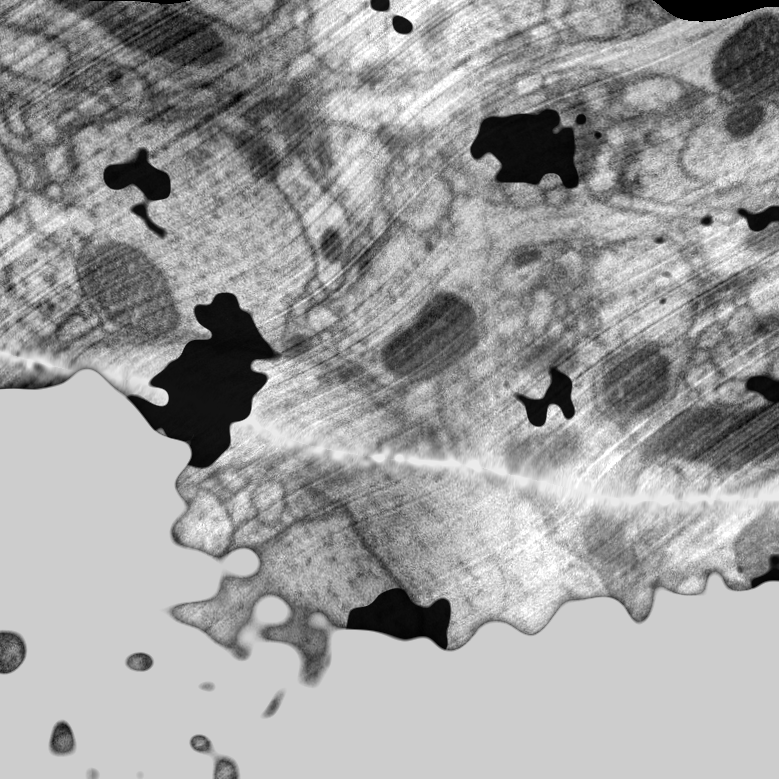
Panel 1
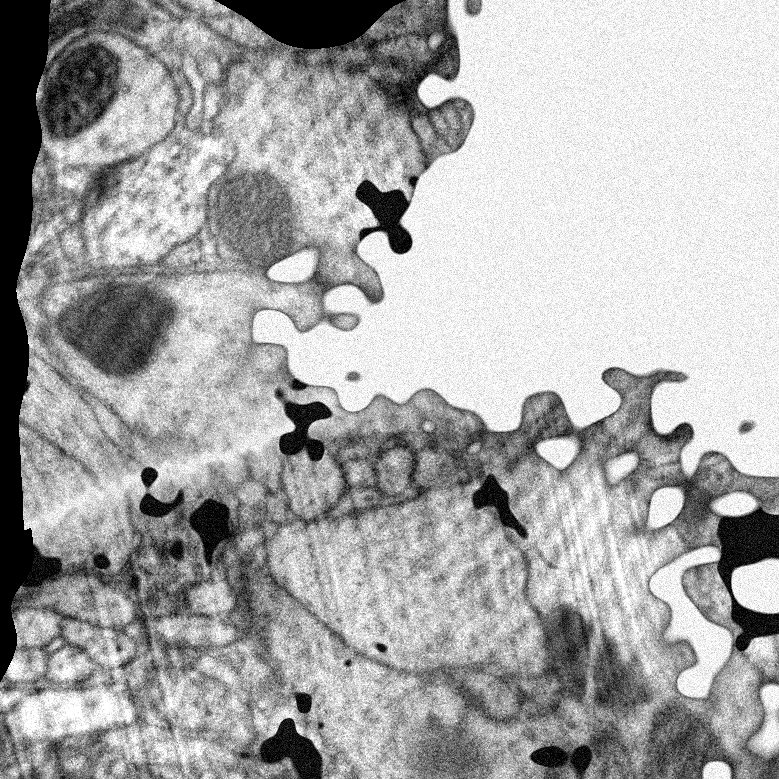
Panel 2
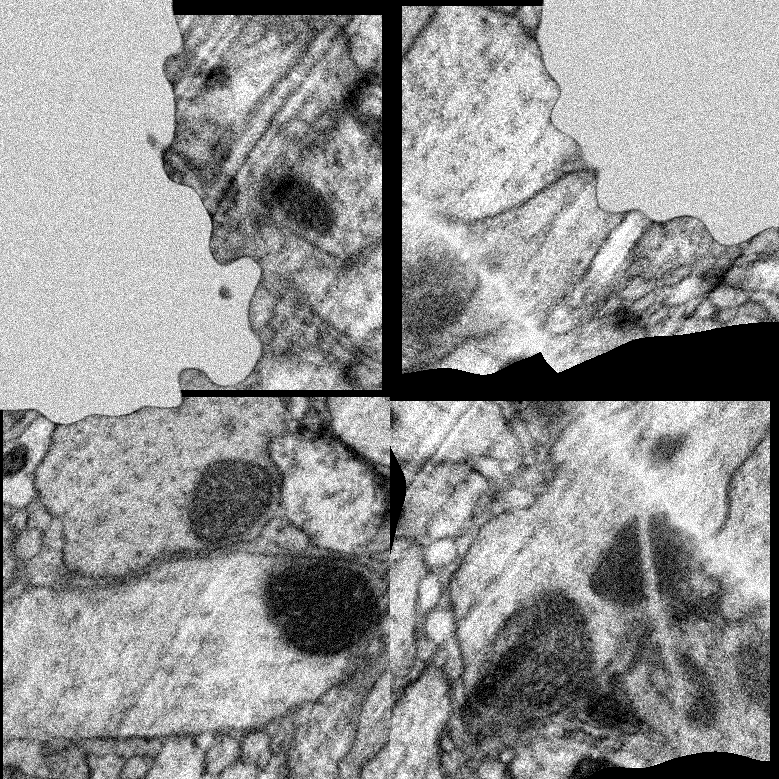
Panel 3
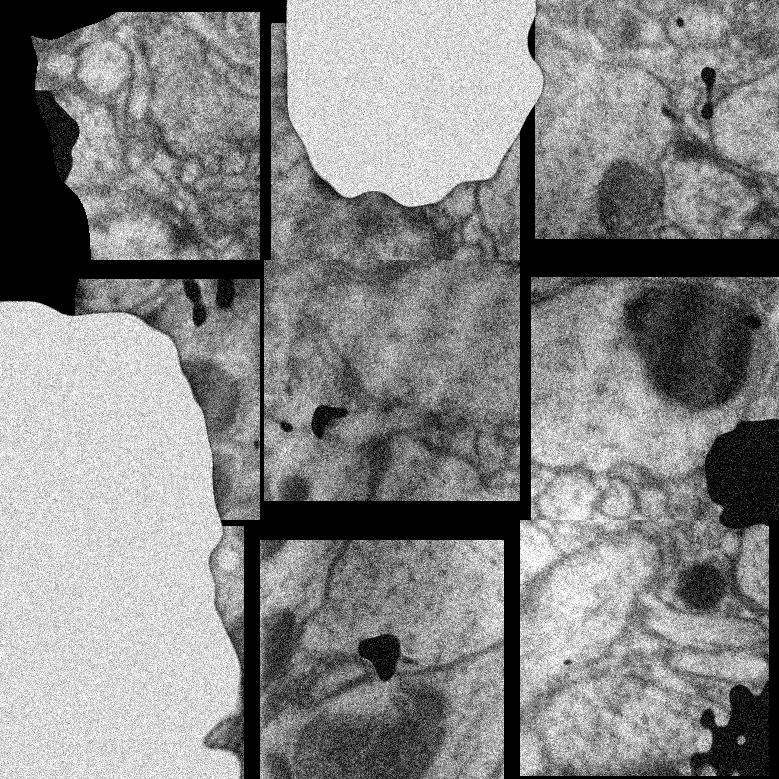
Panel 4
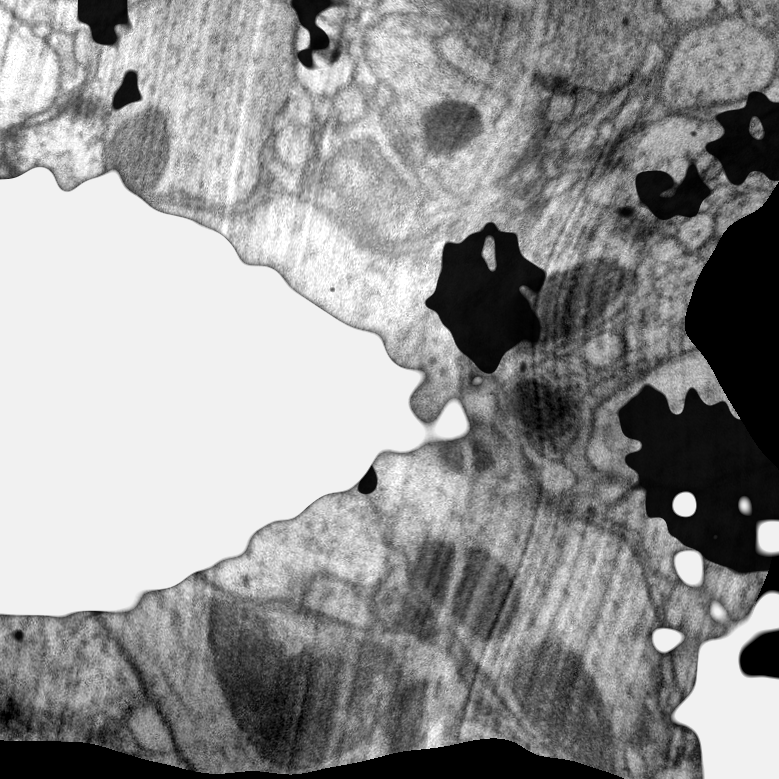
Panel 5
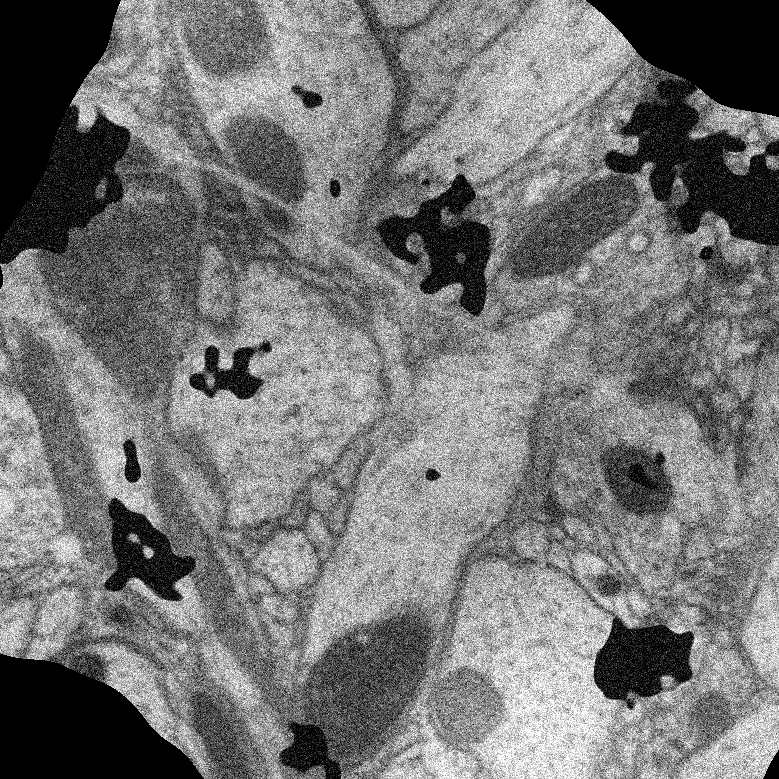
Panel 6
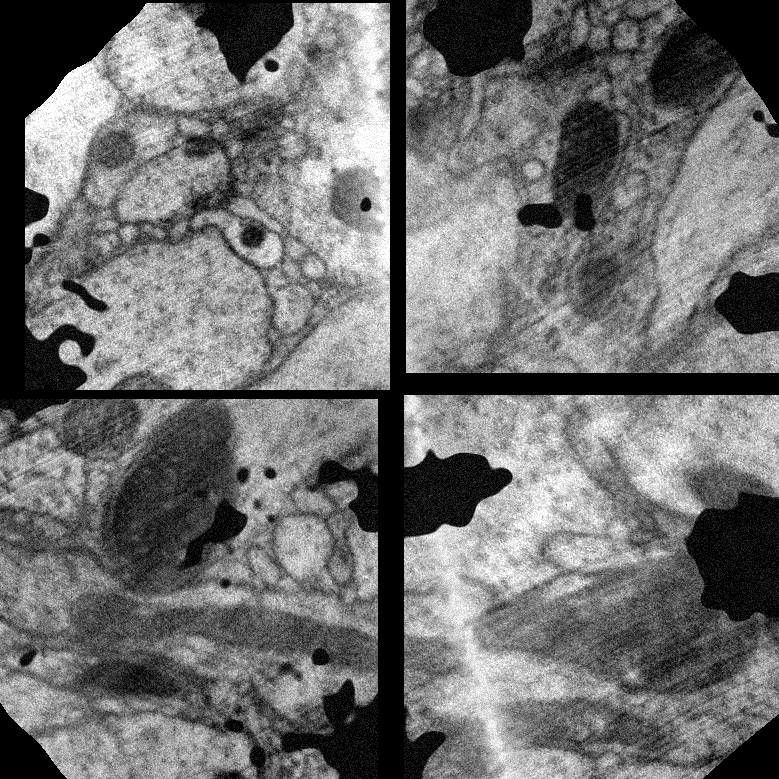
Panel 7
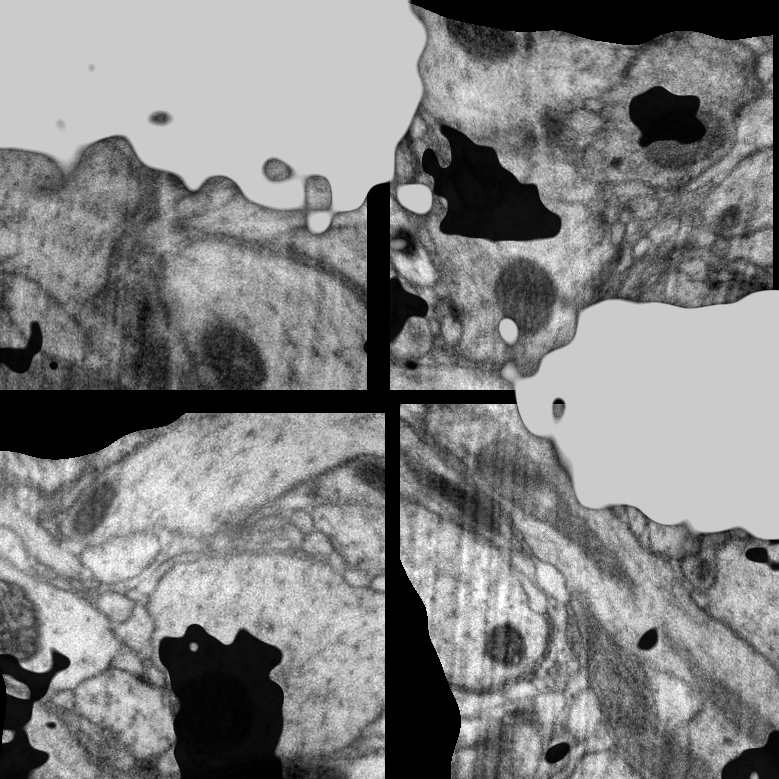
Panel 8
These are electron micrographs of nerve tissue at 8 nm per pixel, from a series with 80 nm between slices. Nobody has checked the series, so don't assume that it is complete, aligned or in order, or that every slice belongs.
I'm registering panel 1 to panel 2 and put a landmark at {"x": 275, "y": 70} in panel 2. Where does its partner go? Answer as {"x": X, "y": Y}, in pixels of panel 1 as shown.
{"x": 120, "y": 137}

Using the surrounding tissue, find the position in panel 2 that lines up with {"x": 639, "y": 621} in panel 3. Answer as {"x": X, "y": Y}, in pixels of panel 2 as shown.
{"x": 603, "y": 732}

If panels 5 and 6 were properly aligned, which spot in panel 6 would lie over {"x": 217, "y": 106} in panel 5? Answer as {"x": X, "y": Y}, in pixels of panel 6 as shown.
{"x": 522, "y": 636}

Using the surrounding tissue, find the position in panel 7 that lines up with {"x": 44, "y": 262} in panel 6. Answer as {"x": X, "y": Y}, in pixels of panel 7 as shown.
{"x": 681, "y": 688}

